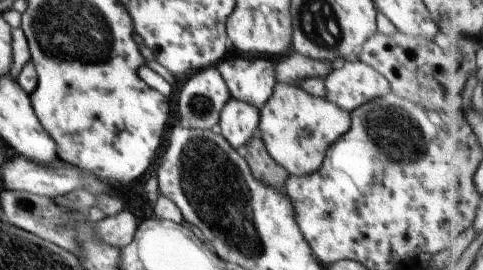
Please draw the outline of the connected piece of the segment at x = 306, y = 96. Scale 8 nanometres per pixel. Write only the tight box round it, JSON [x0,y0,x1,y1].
[258,81,350,178]

